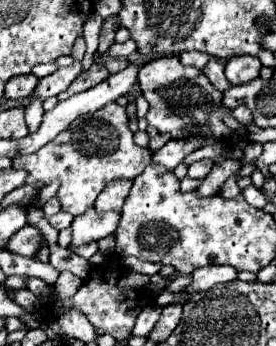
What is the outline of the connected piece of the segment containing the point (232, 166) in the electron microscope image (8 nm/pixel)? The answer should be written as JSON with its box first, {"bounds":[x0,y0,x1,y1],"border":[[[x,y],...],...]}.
{"bounds":[197,161,241,197],"border":[[[223,161],[223,163],[217,163],[213,165],[211,173],[205,177],[203,185],[197,189],[201,197],[211,197],[219,191],[219,187],[235,173],[241,169],[241,161]]]}

